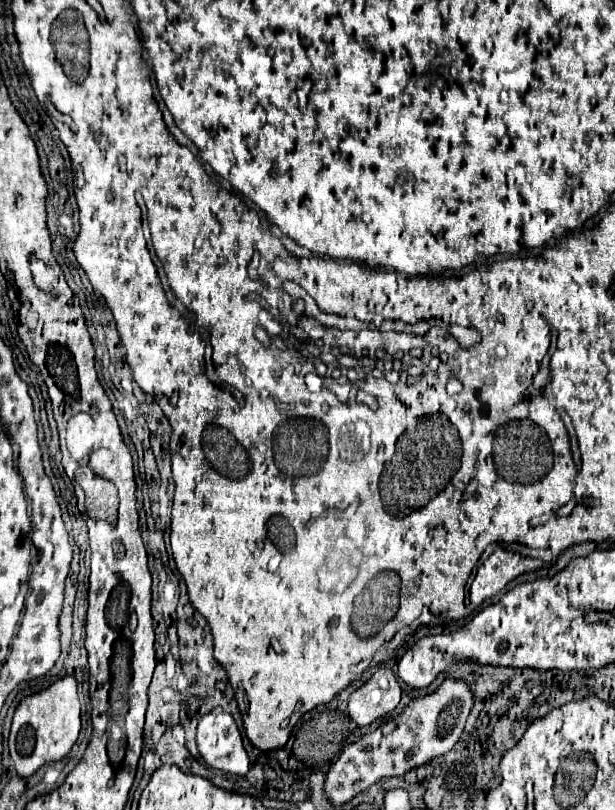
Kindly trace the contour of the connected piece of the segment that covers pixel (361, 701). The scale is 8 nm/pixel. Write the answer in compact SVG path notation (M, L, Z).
M381 664L349 698L349 716L357 726L369 726L399 704L399 682L393 670Z

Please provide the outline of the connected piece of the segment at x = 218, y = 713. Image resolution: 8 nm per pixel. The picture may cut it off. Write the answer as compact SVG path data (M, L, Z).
M211 710L201 716L195 740L207 766L233 776L245 776L249 772L249 758L231 714L223 710Z

